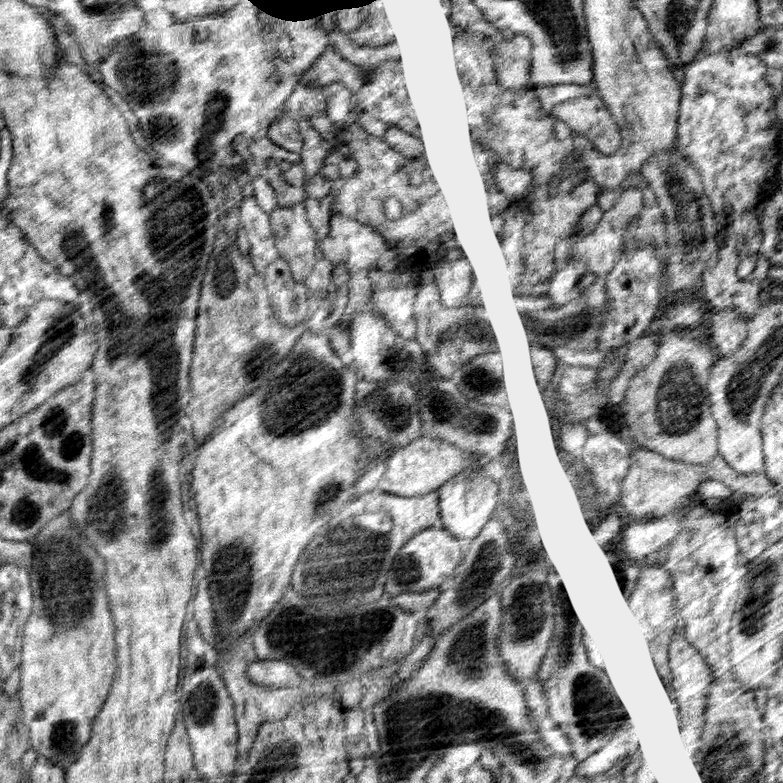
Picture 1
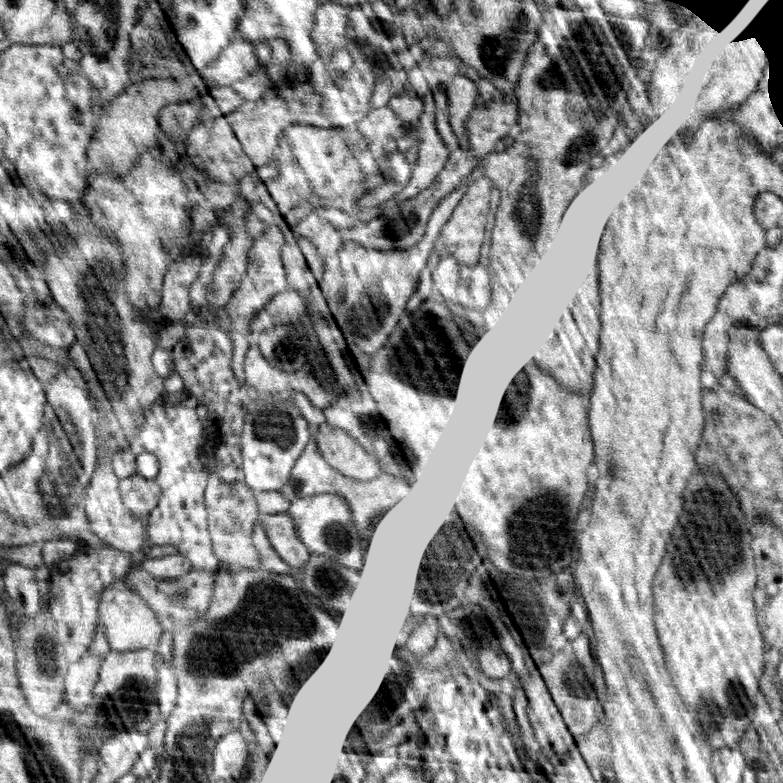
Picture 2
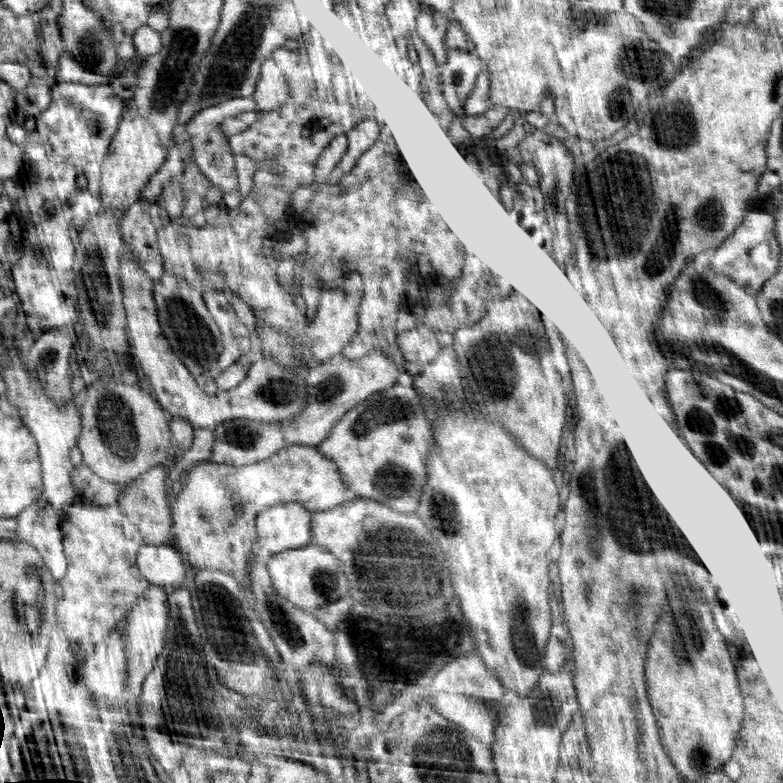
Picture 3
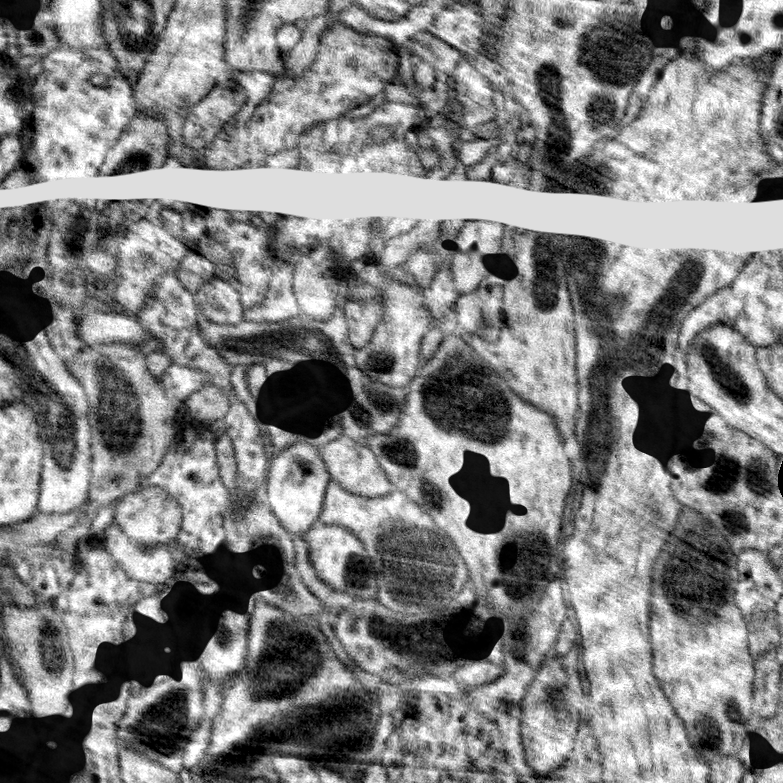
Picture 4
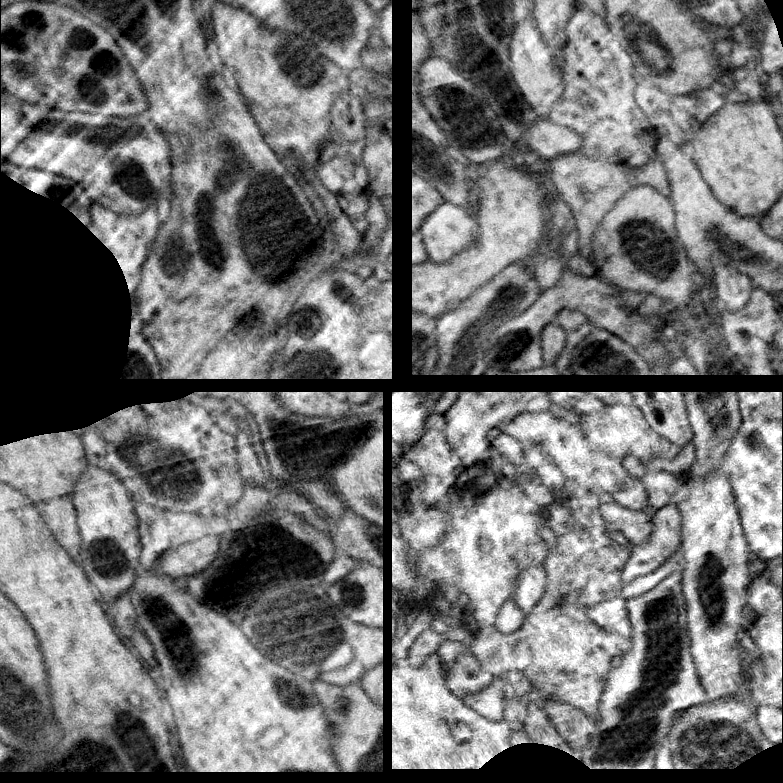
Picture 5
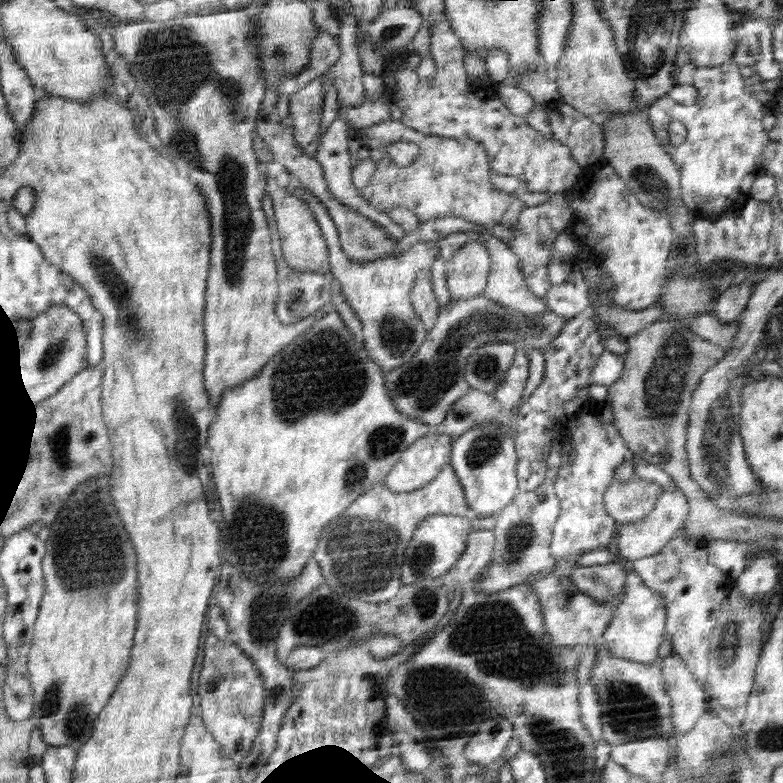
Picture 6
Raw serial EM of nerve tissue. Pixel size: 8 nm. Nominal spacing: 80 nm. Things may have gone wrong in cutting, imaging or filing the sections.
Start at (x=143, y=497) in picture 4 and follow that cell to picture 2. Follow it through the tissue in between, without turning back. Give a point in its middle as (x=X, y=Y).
(x=142, y=496)

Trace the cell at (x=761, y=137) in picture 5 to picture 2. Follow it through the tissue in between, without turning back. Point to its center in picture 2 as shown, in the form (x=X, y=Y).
(x=8, y=411)

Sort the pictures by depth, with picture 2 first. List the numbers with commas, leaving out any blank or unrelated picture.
2, 6, 4, 1, 5, 3

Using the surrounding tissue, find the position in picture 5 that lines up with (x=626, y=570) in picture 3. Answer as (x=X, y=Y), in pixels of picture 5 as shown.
(x=86, y=718)

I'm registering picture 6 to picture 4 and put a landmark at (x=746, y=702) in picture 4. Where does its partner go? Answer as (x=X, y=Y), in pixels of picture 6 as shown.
(x=36, y=696)

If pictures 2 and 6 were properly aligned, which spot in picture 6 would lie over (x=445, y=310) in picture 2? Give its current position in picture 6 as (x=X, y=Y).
(x=316, y=323)

